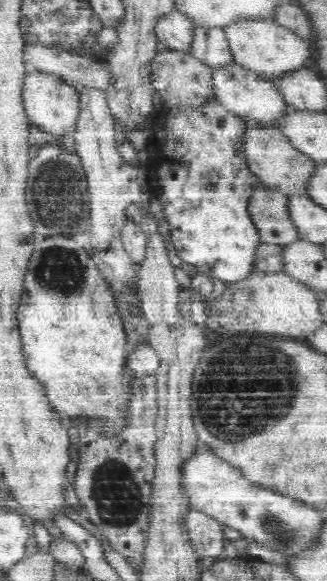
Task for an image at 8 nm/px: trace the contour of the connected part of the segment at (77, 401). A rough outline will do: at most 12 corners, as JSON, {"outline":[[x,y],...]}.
{"outline":[[72,238],[33,239],[16,314],[66,425],[128,428],[122,307]]}

